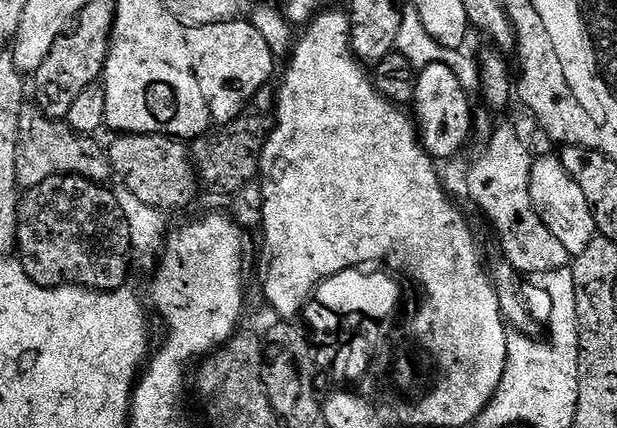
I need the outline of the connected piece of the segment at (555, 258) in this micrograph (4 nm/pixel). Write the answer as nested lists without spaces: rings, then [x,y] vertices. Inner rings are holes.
[[[510,124],[495,130],[468,174],[468,194],[492,224],[504,257],[522,276],[569,267],[572,257],[554,237],[533,208],[530,198],[530,170],[534,157],[519,141]]]

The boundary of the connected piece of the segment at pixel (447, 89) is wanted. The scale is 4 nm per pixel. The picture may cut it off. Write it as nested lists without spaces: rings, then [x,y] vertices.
[[[432,64],[418,72],[414,124],[418,129],[420,143],[433,161],[448,160],[464,148],[468,135],[472,132],[472,104],[469,93],[462,88],[454,71],[444,64]]]

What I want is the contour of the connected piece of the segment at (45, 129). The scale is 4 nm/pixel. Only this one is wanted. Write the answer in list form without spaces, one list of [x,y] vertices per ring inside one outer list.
[[[25,106],[18,122],[18,182],[27,190],[55,176],[81,176],[108,182],[113,179],[112,163],[99,139],[78,134],[64,120],[51,120],[41,108]]]

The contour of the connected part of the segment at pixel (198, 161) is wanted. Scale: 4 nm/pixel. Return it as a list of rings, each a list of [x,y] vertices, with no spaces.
[[[242,114],[214,131],[195,137],[190,144],[192,160],[199,179],[226,194],[239,195],[247,185],[259,177],[261,151],[274,124],[268,117]]]

